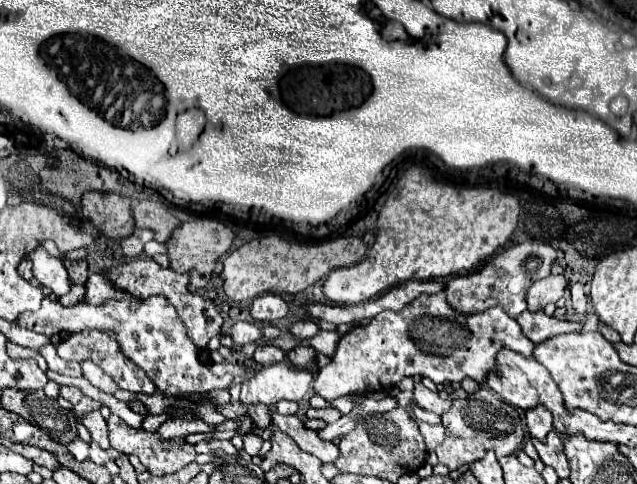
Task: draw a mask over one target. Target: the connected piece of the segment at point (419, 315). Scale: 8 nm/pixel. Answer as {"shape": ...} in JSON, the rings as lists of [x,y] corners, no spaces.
{"shape":[[[443,292],[427,296],[421,294],[415,302],[407,304],[399,312],[381,312],[375,318],[369,320],[369,324],[353,326],[345,336],[341,336],[335,354],[331,356],[331,362],[323,368],[319,368],[313,390],[323,396],[327,402],[347,396],[347,394],[367,394],[367,392],[377,392],[383,390],[387,392],[391,386],[395,386],[403,376],[427,376],[435,384],[445,384],[445,382],[461,382],[463,378],[473,378],[477,382],[483,382],[485,370],[491,370],[495,366],[495,354],[499,348],[507,346],[511,342],[511,350],[523,354],[523,356],[533,356],[533,342],[523,336],[519,330],[519,324],[503,312],[503,308],[493,306],[483,312],[475,314],[457,314]]]}

